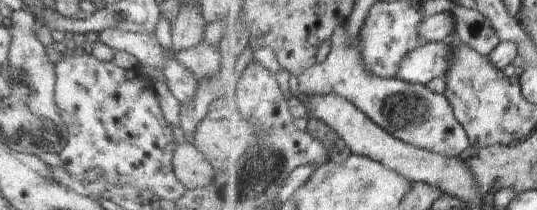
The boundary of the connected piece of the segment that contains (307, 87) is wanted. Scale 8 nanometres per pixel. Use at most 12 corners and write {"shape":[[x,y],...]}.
{"shape":[[344,23],[300,92],[350,99],[397,139],[447,156],[472,146],[451,100],[370,73]]}

